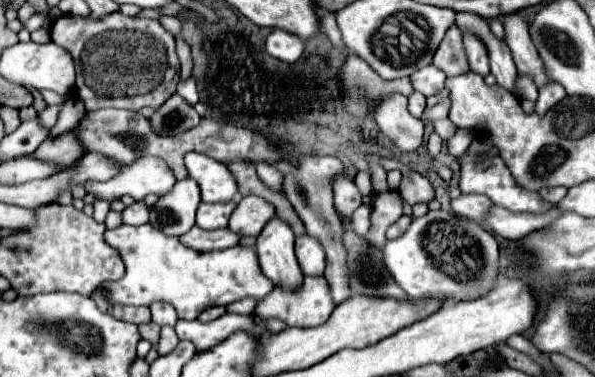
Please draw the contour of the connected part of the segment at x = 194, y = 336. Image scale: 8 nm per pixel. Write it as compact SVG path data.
M225 312L225 316L201 324L197 320L187 322L187 320L179 320L175 324L175 332L179 336L179 340L189 340L197 346L197 350L209 350L213 346L217 346L219 342L223 342L225 338L229 338L233 332L245 332L249 336L261 336L265 332L265 324L257 324L255 318L243 316L243 314L233 314L233 312Z

